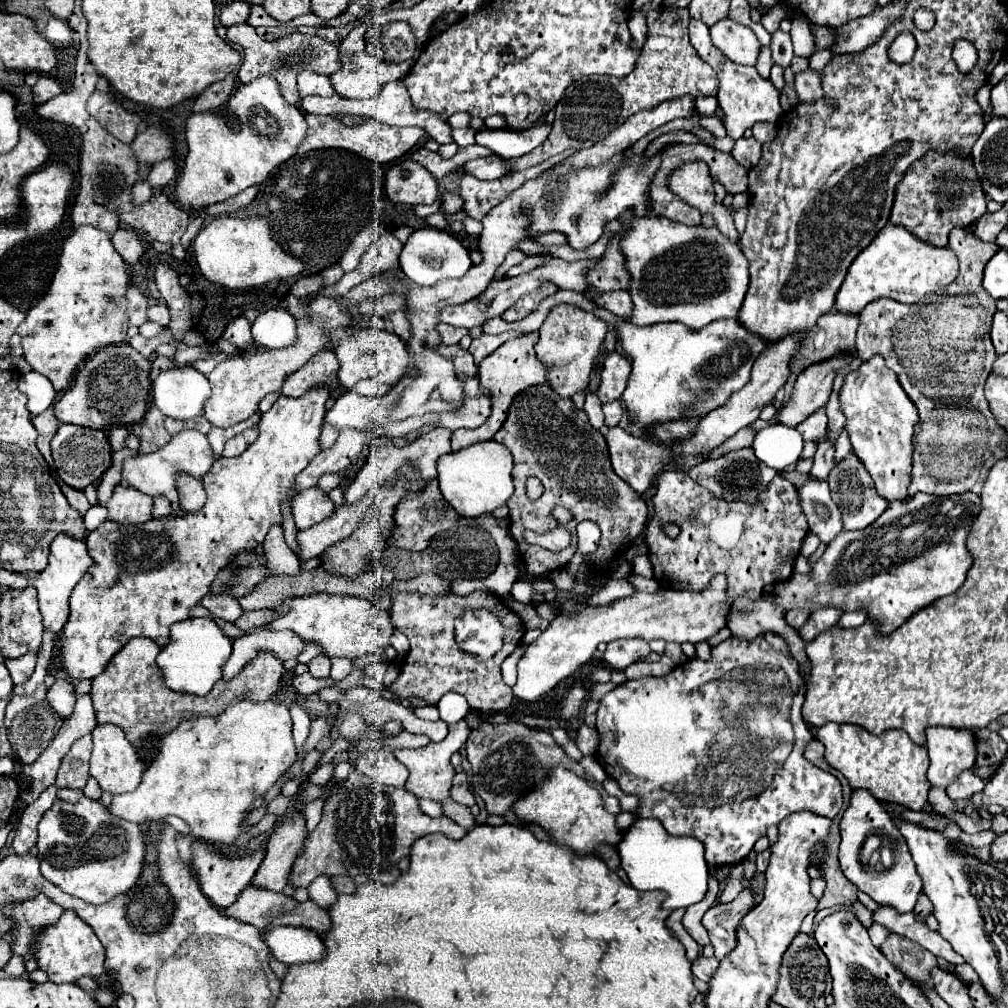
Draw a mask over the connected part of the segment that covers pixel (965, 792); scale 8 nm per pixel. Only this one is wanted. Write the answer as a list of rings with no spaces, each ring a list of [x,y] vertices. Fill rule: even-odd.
[[[970,769],[968,771],[962,771],[962,775],[958,775],[958,779],[954,779],[948,787],[946,787],[946,793],[952,801],[958,801],[958,799],[970,799],[972,795],[980,793],[984,789],[984,781],[978,779]]]

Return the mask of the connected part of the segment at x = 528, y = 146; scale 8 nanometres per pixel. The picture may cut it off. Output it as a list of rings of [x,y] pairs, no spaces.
[[[536,125],[526,131],[482,129],[476,133],[476,143],[490,149],[492,153],[496,153],[502,159],[514,159],[514,157],[526,155],[532,149],[536,149],[538,145],[542,145],[548,131],[550,131],[550,127],[544,127],[544,125]]]

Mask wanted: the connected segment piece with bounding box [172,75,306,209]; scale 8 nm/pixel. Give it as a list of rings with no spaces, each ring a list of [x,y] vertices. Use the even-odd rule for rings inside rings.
[[[260,75],[248,85],[240,85],[230,99],[216,111],[202,111],[196,113],[188,119],[186,123],[186,141],[188,141],[188,155],[186,155],[186,165],[182,175],[176,181],[174,187],[174,201],[182,209],[202,209],[212,203],[222,203],[228,201],[230,197],[242,193],[248,187],[260,185],[274,169],[276,165],[284,163],[290,159],[306,137],[306,121],[304,113],[296,107],[290,105],[282,95],[278,81],[272,75]],[[230,123],[238,123],[238,127],[230,127]]]

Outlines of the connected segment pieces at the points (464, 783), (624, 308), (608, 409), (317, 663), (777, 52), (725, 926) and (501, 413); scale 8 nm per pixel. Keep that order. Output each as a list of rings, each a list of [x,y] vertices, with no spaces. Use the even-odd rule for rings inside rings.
[[[458,767],[456,769],[456,775],[454,775],[454,781],[452,781],[452,789],[450,789],[450,797],[460,803],[460,805],[466,805],[466,807],[472,807],[476,801],[474,801],[474,795],[470,793],[470,785],[468,785],[468,777],[466,773]]]
[[[610,291],[610,293],[600,293],[600,295],[584,293],[584,297],[590,299],[596,307],[606,309],[606,311],[610,311],[622,319],[630,317],[632,303],[630,303],[630,295],[626,291]]]
[[[616,400],[603,405],[604,425],[606,427],[618,427],[618,425],[622,425],[624,413],[626,413],[626,409],[624,409],[622,401]]]
[[[318,655],[318,657],[314,657],[310,663],[308,663],[308,667],[310,667],[310,675],[314,675],[314,677],[328,677],[330,675],[330,659],[326,657],[326,655]]]
[[[781,29],[776,31],[776,33],[772,35],[772,45],[770,45],[770,49],[772,49],[772,59],[774,59],[774,63],[786,69],[786,67],[790,65],[792,57],[794,57],[790,33],[784,33]]]
[[[744,889],[732,903],[720,905],[716,903],[710,907],[702,919],[714,947],[714,955],[718,959],[724,959],[734,947],[736,947],[736,927],[740,919],[750,911],[754,905],[754,897],[750,889]]]
[[[538,329],[514,339],[508,339],[504,345],[500,345],[492,355],[488,355],[480,367],[478,367],[478,375],[482,379],[482,387],[486,387],[486,391],[490,391],[492,397],[492,415],[486,419],[484,425],[480,425],[478,429],[456,429],[452,433],[452,443],[454,449],[462,449],[462,447],[470,447],[474,443],[482,443],[482,441],[490,441],[494,439],[496,431],[502,427],[506,415],[508,415],[508,407],[514,401],[514,397],[524,391],[526,387],[532,385],[542,385],[546,381],[546,371],[542,371],[542,363],[536,361],[536,353],[534,353],[534,345],[538,341]]]

